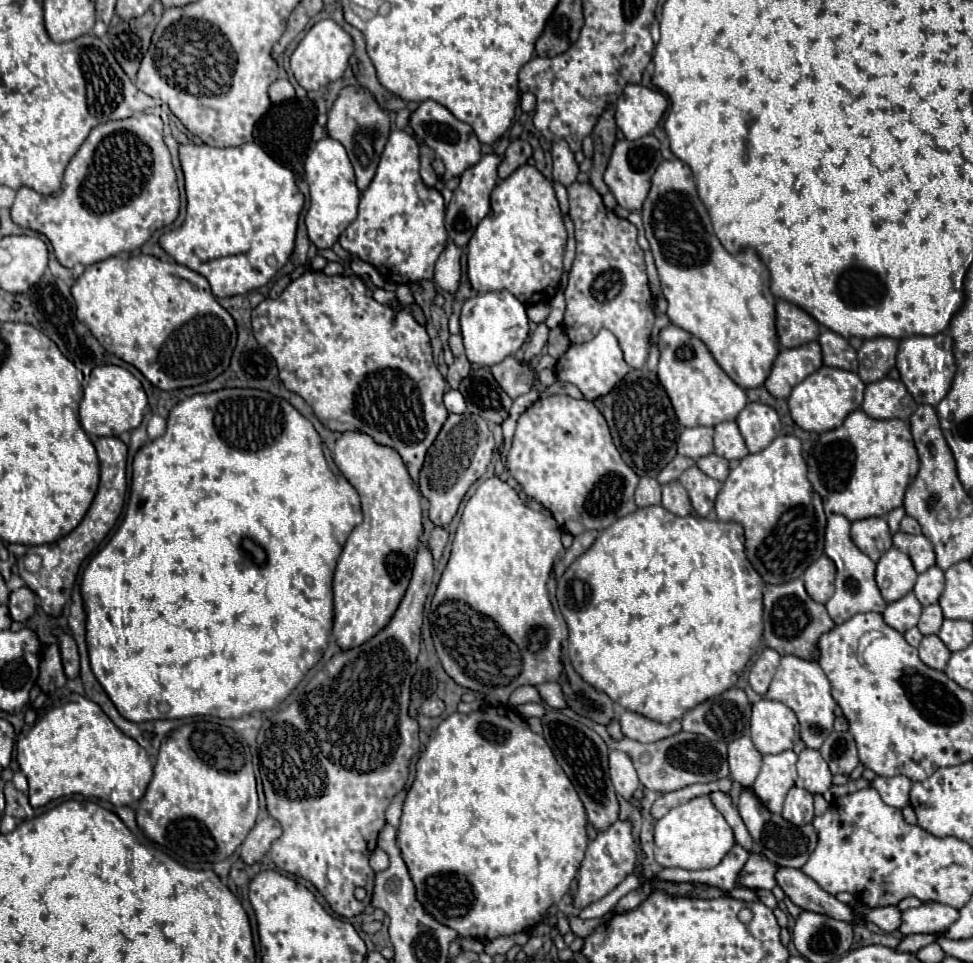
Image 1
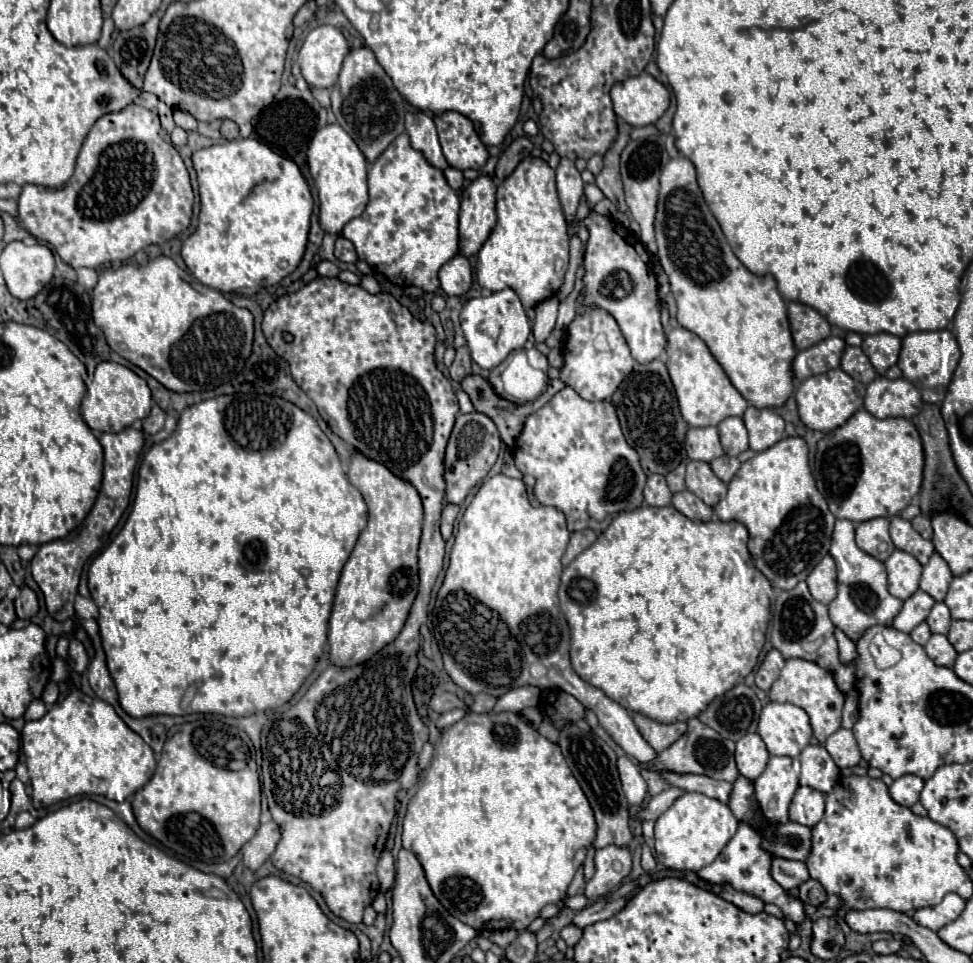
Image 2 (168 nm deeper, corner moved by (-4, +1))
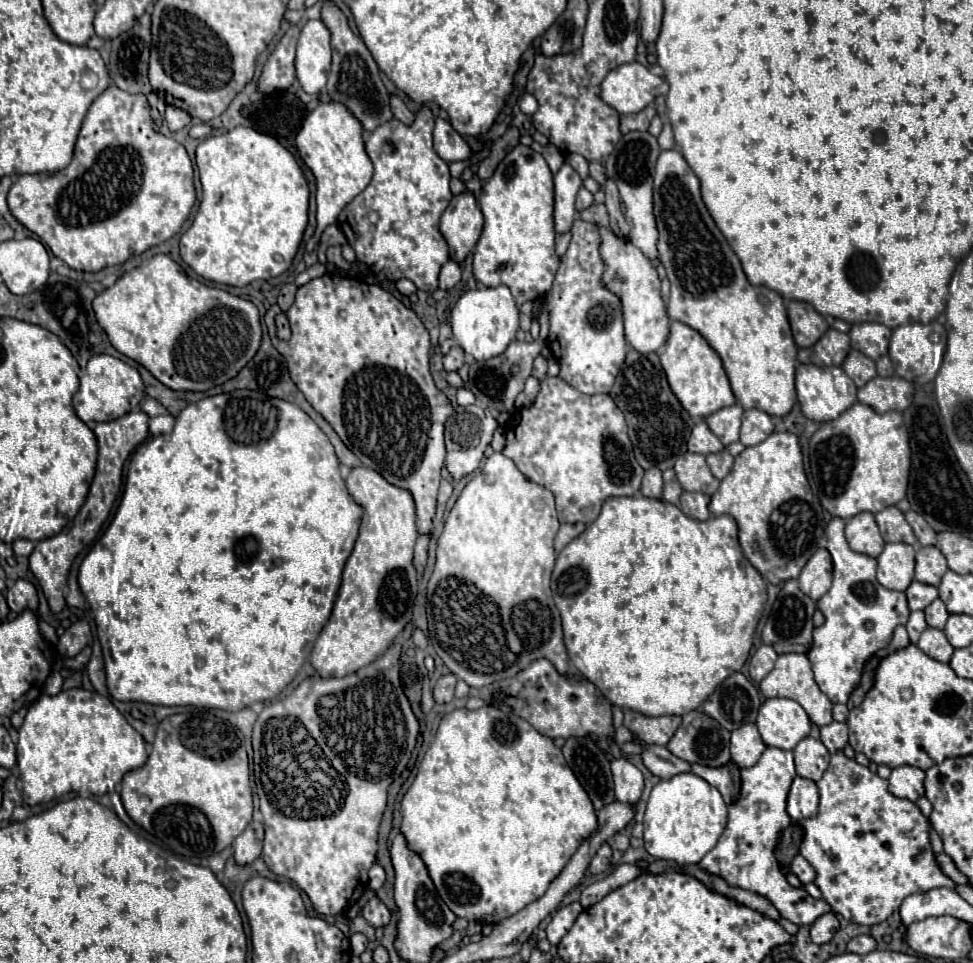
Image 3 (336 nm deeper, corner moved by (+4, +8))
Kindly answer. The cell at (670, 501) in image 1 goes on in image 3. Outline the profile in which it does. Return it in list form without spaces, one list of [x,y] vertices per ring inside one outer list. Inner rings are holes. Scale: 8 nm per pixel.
[[[684,492],[680,496],[680,510],[694,520],[708,520],[710,518],[708,504],[710,504],[710,496],[702,494],[702,492]]]

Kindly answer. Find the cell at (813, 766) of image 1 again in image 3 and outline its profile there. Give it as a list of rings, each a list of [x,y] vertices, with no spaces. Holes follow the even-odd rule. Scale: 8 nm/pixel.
[[[806,736],[794,748],[794,762],[796,762],[798,776],[818,782],[828,768],[830,752],[820,740]]]

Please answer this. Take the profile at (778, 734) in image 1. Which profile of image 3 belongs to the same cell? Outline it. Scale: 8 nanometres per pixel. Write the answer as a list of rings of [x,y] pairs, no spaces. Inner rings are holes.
[[[770,698],[760,706],[758,732],[766,746],[792,750],[810,734],[810,720],[804,708],[790,698]]]

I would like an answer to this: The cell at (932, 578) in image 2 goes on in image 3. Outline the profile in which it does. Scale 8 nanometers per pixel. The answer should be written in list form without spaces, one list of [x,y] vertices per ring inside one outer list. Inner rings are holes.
[[[920,546],[916,550],[916,580],[922,584],[938,586],[946,574],[948,564],[936,546]]]

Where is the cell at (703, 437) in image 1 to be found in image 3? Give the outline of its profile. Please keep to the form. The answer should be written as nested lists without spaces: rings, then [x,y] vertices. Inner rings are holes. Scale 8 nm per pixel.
[[[704,420],[696,422],[692,428],[692,434],[688,438],[688,450],[696,452],[696,454],[712,454],[712,452],[720,452],[724,446],[722,442],[710,432],[710,428],[706,426]]]

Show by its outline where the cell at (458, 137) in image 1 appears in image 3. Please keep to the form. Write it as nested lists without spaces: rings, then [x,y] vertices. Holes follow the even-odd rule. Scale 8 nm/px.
[[[436,118],[434,126],[434,150],[444,162],[468,160],[472,156],[472,148],[466,138],[462,138],[448,120]]]

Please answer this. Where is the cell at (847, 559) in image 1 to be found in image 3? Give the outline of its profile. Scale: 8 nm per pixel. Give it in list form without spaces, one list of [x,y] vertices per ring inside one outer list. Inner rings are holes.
[[[832,518],[826,526],[826,550],[832,556],[834,562],[834,582],[832,588],[818,600],[818,610],[824,614],[826,622],[824,626],[814,630],[814,642],[812,650],[808,652],[808,658],[814,666],[814,678],[820,690],[832,700],[832,702],[846,702],[854,686],[860,682],[862,676],[862,666],[864,662],[880,648],[886,648],[892,640],[892,632],[898,624],[906,624],[910,610],[906,606],[906,594],[904,592],[894,592],[884,588],[876,580],[876,558],[854,552],[844,536],[844,520],[842,518]]]

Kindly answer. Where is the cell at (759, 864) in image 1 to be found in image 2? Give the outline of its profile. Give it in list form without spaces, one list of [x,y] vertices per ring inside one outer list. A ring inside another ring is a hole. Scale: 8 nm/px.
[[[780,857],[772,859],[772,877],[784,887],[784,889],[796,889],[804,881],[810,879],[808,867],[802,861],[786,861]]]

